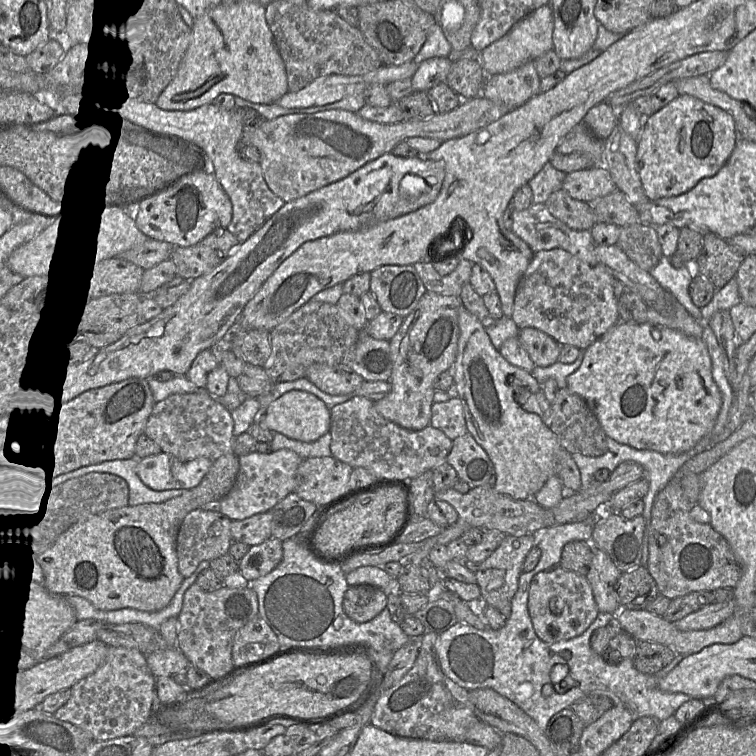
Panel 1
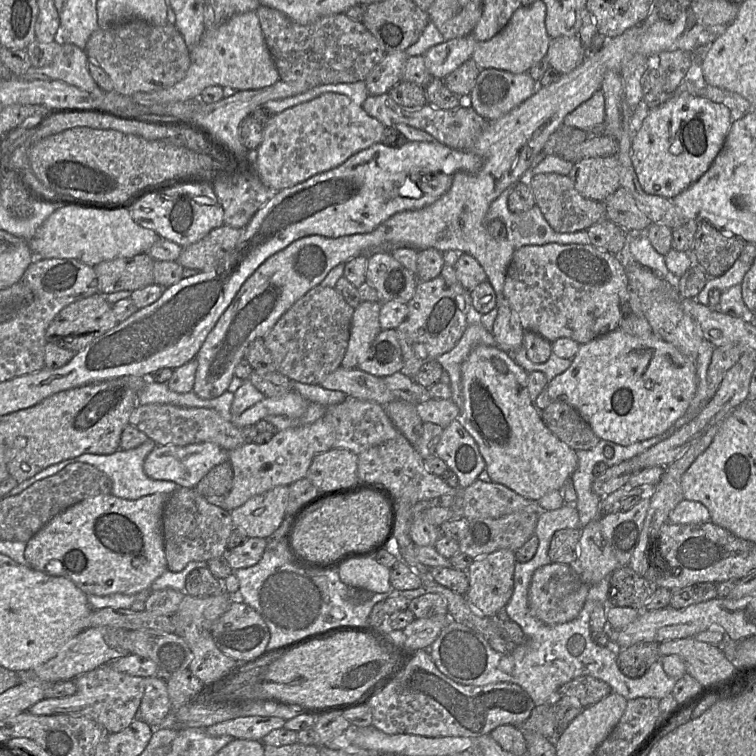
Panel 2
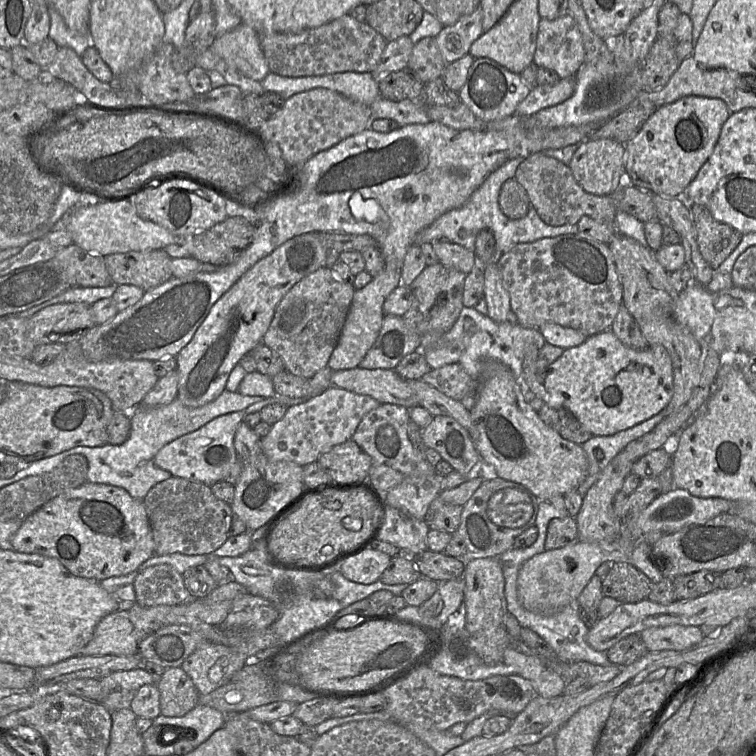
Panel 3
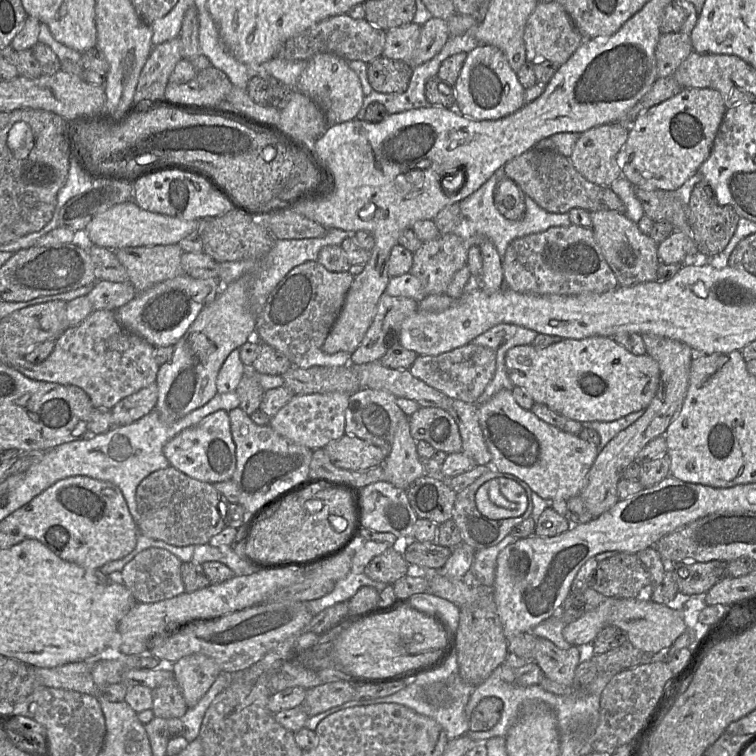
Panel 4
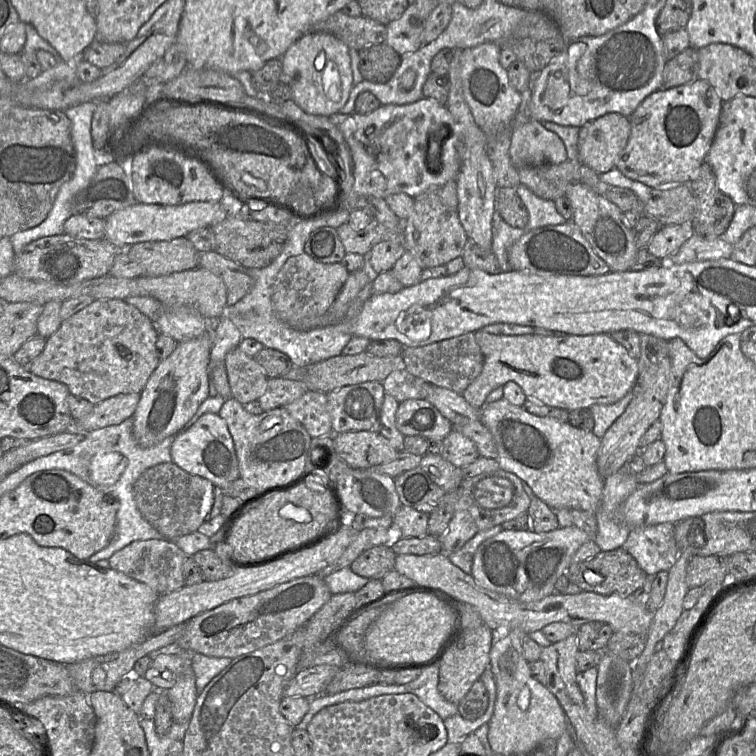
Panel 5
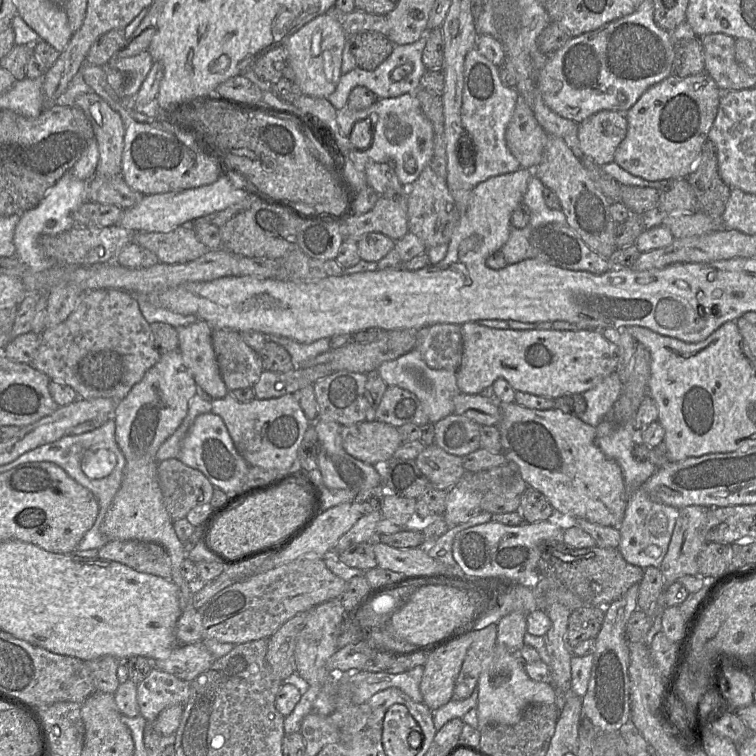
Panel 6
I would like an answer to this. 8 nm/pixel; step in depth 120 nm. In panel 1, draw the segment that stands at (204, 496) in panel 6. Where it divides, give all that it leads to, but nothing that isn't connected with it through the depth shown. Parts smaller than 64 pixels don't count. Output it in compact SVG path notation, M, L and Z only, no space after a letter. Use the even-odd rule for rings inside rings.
M198 508L186 515L180 525L176 540L178 570L184 578L191 577L202 561L211 561L228 554L233 542L230 526L231 520L221 512Z

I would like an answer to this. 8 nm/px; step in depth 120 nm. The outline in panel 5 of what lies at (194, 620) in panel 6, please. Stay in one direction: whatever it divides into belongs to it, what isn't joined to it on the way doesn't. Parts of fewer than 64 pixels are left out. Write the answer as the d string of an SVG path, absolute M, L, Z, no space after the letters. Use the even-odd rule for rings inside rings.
M209 328L203 335L179 342L167 358L160 360L140 392L140 400L131 417L133 435L141 446L153 446L179 433L200 404L209 397L211 347Z

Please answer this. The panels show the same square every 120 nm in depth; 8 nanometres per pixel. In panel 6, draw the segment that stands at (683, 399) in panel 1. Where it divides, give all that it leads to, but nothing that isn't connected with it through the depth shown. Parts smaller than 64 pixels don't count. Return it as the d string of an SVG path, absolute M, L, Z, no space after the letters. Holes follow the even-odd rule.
M467 322L460 326L463 352L456 371L457 386L461 393L480 394L498 378L504 378L515 391L556 399L567 394L583 394L600 384L616 371L619 348L598 330L509 330L481 326Z

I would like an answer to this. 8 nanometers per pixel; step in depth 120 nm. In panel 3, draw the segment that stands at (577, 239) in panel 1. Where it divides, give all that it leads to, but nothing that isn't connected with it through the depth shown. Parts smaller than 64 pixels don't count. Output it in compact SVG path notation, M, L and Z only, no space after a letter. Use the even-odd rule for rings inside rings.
M515 158L491 173L484 183L473 193L470 199L461 207L450 210L431 225L423 229L415 238L414 245L432 243L434 241L449 241L458 244L471 252L475 252L476 238L480 231L487 229L492 232L495 239L495 258L508 252L520 243L531 243L542 238L553 238L560 235L578 234L577 224L550 226L538 215L535 208L530 205L527 214L520 219L510 219L501 211L499 206L499 193L502 185L509 179L514 179L516 169L524 158Z

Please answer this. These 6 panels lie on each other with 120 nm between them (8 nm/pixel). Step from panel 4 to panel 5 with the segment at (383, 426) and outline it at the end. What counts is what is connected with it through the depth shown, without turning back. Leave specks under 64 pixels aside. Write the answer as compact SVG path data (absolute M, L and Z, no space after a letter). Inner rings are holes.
M382 382L348 385L326 393L333 433L380 432L380 412L385 389Z

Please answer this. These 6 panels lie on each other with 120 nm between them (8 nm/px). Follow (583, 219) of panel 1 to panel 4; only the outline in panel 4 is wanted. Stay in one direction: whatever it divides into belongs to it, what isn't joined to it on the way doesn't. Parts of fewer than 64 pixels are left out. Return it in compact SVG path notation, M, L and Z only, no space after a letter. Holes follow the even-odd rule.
M532 149L507 162L502 172L513 180L524 194L550 213L565 214L573 208L582 208L589 213L613 210L625 213L625 205L610 187L600 186L585 179L571 161L556 151Z

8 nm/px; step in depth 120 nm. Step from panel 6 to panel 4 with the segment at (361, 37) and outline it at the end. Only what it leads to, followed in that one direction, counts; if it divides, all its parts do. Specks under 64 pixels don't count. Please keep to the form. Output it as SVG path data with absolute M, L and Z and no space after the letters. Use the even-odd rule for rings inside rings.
M383 55L367 64L368 81L379 93L402 93L409 86L413 65Z

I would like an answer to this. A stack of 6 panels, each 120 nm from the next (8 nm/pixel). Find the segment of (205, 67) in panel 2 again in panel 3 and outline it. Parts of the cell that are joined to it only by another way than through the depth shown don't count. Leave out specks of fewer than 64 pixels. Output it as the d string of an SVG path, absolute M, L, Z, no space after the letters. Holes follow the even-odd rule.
M243 22L236 28L217 36L208 49L227 66L234 67L255 81L262 82L270 72L261 48L259 33Z

